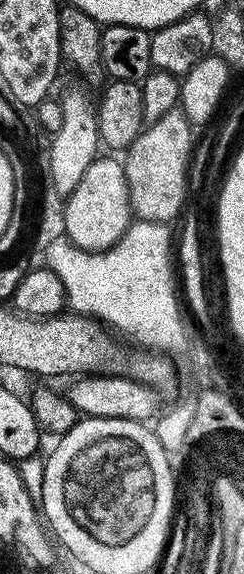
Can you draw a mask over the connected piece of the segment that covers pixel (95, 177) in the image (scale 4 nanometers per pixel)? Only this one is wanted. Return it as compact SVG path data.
M99 156L95 158L92 164L88 164L88 172L80 179L80 184L65 199L63 208L65 237L70 239L72 244L76 244L85 250L107 250L112 248L124 236L132 221L130 209L129 184L125 178L125 168L123 163L117 157Z

